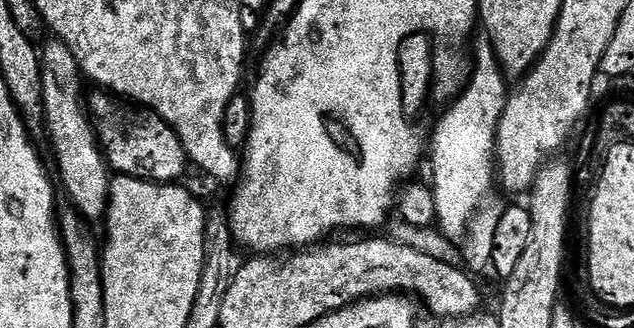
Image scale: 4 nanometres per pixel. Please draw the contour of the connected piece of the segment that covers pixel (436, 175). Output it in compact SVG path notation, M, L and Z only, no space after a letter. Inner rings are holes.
M478 41L475 42L474 68L468 88L449 104L453 105L437 123L432 141L430 137L430 188L436 204L438 229L452 241L460 241L468 233L460 253L464 256L463 264L476 275L480 275L484 268L487 270L492 264L494 234L498 219L506 208L506 201L492 190L492 181L494 185L498 177L494 168L496 132L510 92L510 85L507 85L509 82L504 70L500 68L496 52L492 50L491 41Z

